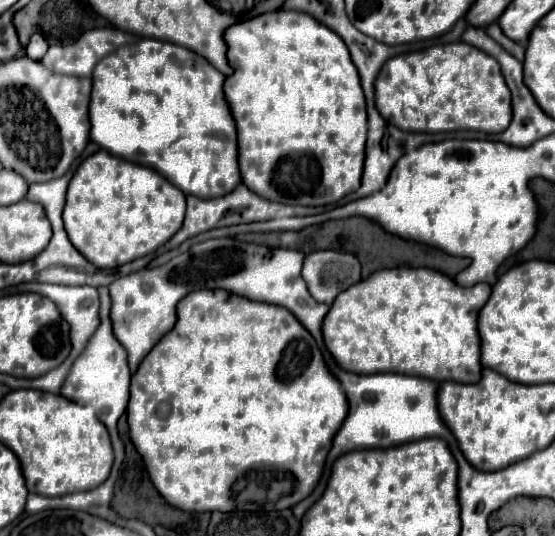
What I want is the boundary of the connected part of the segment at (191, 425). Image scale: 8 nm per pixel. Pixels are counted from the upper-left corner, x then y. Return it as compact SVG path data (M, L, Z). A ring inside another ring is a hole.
M197 290L179 300L177 322L173 330L169 330L155 344L155 348L143 358L139 370L131 378L129 402L127 402L129 436L135 442L135 448L145 462L153 486L159 490L159 494L165 498L169 506L175 506L185 512L215 512L215 510L217 512L233 512L233 510L271 512L271 510L293 508L297 502L301 502L313 492L317 480L321 478L325 456L331 450L331 440L339 430L343 416L347 416L347 398L343 396L343 388L339 388L339 382L329 374L313 336L295 320L295 316L281 306L253 302L223 290L213 290L213 292ZM161 402L167 402L171 408L167 416L159 416L157 412L157 406Z

